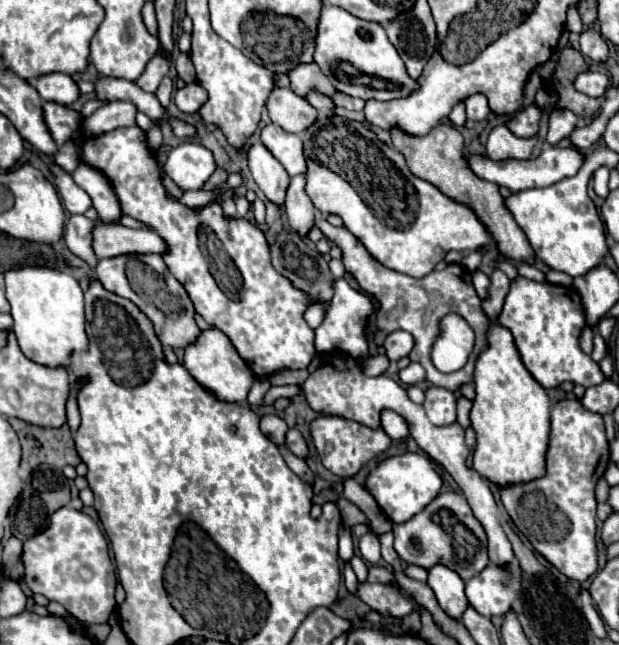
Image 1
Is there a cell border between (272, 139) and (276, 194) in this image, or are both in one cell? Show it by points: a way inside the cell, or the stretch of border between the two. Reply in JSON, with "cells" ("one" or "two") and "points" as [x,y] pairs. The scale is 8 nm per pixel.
{"cells":"two","points":[[261,142],[272,153],[272,156],[284,166],[286,172],[291,177]]}

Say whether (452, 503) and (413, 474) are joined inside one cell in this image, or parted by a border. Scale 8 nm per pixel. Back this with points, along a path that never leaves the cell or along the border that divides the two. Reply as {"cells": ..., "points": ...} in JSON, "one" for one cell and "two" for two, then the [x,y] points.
{"cells":"two","points":[[393,524],[403,524],[416,516],[416,514],[422,512],[443,489]]}

